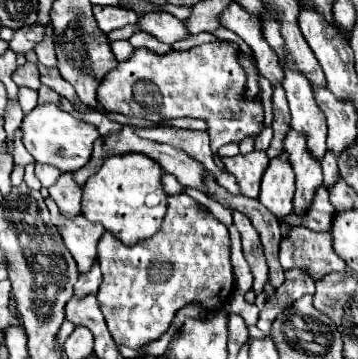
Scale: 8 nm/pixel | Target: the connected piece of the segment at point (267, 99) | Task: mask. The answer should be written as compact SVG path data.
M259 77L261 81L261 101L265 107L265 125L271 127L273 123L273 85L265 81L265 77Z

